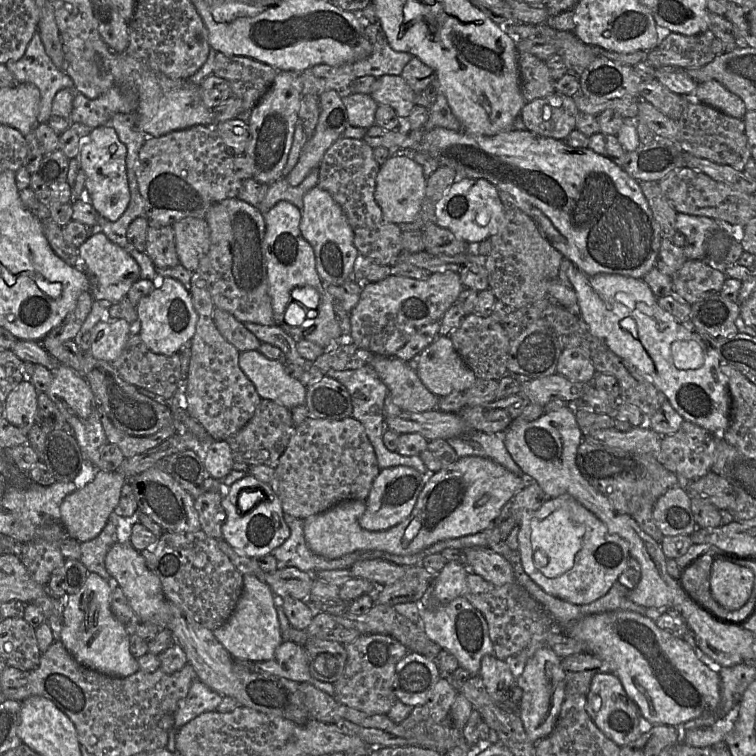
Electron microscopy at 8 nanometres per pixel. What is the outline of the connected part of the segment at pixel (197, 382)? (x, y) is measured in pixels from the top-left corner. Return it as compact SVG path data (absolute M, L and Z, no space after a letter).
M198 271L192 272L189 292L197 323L188 345L190 361L183 403L189 416L205 429L211 441L225 441L252 418L261 398L239 368L240 352L220 335L214 324L212 313L215 307Z

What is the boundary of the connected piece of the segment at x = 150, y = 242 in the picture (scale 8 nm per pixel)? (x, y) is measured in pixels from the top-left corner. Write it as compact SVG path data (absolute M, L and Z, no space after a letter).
M149 225L145 253L158 269L179 265L173 227Z

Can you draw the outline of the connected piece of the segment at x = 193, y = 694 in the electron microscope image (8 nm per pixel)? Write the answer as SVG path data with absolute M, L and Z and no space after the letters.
M195 679L174 714L173 728L168 731L167 750L176 752L176 734L182 726L205 712L216 711L222 700L220 693Z

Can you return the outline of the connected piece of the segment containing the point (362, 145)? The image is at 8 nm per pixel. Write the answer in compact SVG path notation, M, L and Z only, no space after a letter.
M341 137L325 152L318 169L318 186L327 191L342 208L353 230L354 244L359 254L377 264L392 265L403 252L403 231L397 224L386 222L383 219L381 208L375 200L376 177L380 165L373 156L373 148L363 139Z

